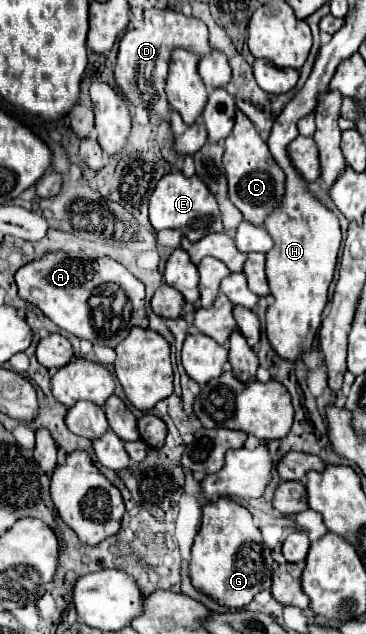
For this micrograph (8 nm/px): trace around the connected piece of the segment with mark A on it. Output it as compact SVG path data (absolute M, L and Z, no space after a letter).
M46 254L22 266L16 272L16 284L20 298L38 306L58 328L94 344L104 342L104 346L114 348L128 336L130 328L148 328L144 284L112 258L92 260L84 254Z

